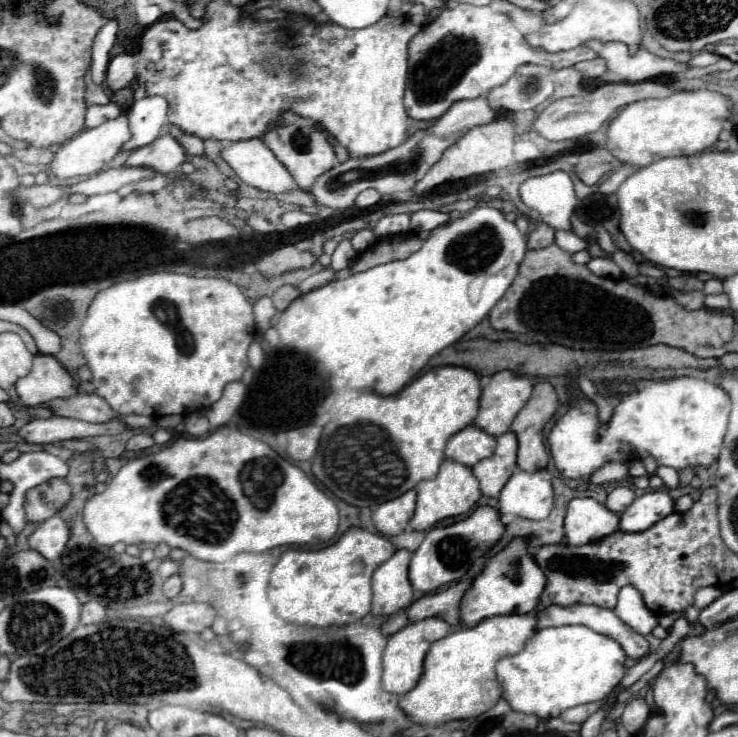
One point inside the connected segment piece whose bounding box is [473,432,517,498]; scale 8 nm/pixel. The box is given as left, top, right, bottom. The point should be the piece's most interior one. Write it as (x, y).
(492, 473)

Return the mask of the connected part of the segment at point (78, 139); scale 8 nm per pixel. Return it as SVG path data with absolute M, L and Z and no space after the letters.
M123 112L121 116L103 122L97 128L91 130L83 130L81 134L73 136L73 140L69 140L67 144L59 146L53 162L51 162L51 170L57 178L73 178L73 176L91 176L97 174L99 170L103 170L121 150L121 146L131 138L129 134L129 120L127 120L127 112Z

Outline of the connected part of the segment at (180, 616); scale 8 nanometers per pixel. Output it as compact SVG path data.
M175 604L163 620L177 632L193 632L199 634L209 628L215 620L215 610L209 604Z

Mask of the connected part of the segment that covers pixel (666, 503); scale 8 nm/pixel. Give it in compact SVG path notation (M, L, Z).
M651 490L635 498L635 502L621 514L621 530L641 532L663 520L675 510L675 500L665 490Z

